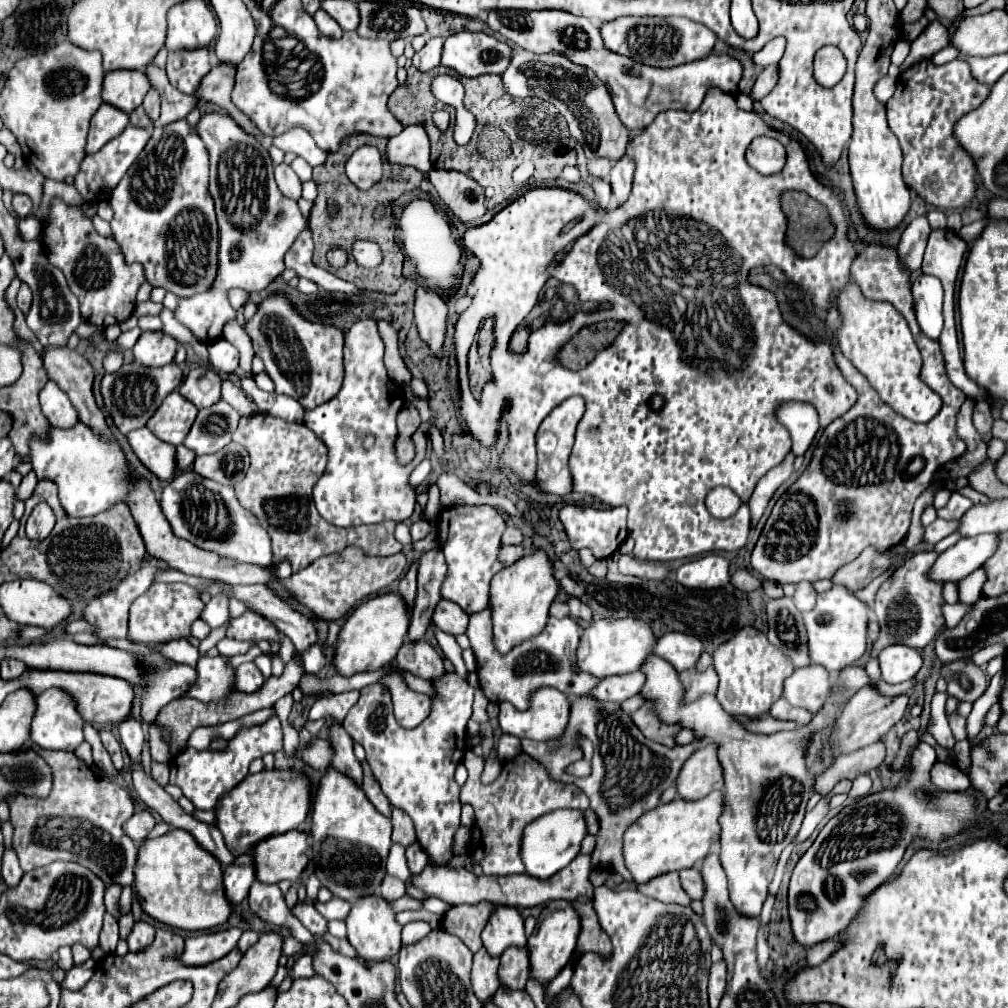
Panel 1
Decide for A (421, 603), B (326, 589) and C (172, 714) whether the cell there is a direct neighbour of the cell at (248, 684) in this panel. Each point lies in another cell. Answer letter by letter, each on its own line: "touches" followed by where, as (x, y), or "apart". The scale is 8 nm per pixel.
A: apart
B: apart
C: touches (249, 692)

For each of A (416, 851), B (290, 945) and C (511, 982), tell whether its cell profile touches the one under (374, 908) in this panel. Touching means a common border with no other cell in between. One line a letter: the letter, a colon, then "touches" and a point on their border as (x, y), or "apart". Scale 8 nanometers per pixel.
A: apart
B: apart
C: apart

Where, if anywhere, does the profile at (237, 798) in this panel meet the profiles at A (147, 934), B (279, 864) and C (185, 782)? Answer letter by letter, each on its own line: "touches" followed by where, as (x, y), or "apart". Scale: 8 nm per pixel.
A: apart
B: touches (271, 835)
C: touches (229, 790)

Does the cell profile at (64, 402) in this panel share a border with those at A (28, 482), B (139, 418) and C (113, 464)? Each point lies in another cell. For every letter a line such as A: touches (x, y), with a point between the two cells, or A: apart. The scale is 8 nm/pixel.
A: apart
B: apart
C: touches (64, 428)

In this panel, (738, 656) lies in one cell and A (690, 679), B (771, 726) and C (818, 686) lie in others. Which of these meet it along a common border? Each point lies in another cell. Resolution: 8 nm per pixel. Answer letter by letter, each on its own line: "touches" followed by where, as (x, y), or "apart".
A: touches (717, 677)
B: touches (752, 718)
C: touches (784, 682)

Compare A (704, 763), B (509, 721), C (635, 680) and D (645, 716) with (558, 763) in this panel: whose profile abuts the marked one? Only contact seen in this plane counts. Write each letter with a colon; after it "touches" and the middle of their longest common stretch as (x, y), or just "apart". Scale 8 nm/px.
A: touches (683, 764)
B: touches (554, 739)
C: touches (601, 702)
D: touches (645, 736)

